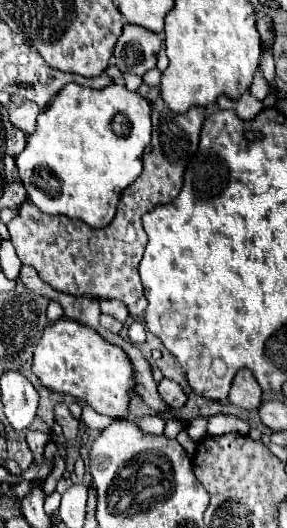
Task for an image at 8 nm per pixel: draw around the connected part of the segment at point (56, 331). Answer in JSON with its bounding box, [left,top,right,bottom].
[32,319,134,417]

